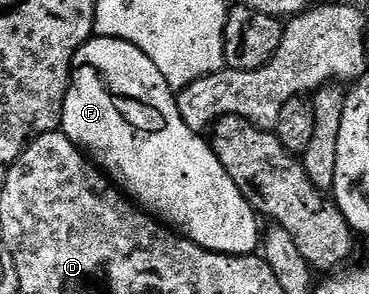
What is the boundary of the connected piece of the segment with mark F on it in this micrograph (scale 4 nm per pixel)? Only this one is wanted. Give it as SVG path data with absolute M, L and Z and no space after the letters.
M99 36L89 38L88 43L76 53L72 61L72 82L68 85L68 95L64 101L62 133L75 146L81 147L88 152L93 150L97 154L97 158L94 158L95 165L113 183L119 184L123 193L139 209L151 214L153 218L159 220L163 225L175 230L177 234L189 238L191 242L198 244L204 250L214 251L215 254L247 254L252 256L257 253L258 247L262 242L262 226L260 230L259 224L256 223L258 221L256 211L244 199L242 192L238 192L234 180L230 180L230 176L226 172L226 168L222 168L218 156L214 156L211 145L201 135L196 134L190 128L186 128L186 120L182 120L182 116L178 112L176 94L172 87L166 84L166 76L162 76L162 72L158 72L157 66L154 65L154 60L150 60L150 56L146 56L146 52L142 52L142 48L117 38L102 38Z

